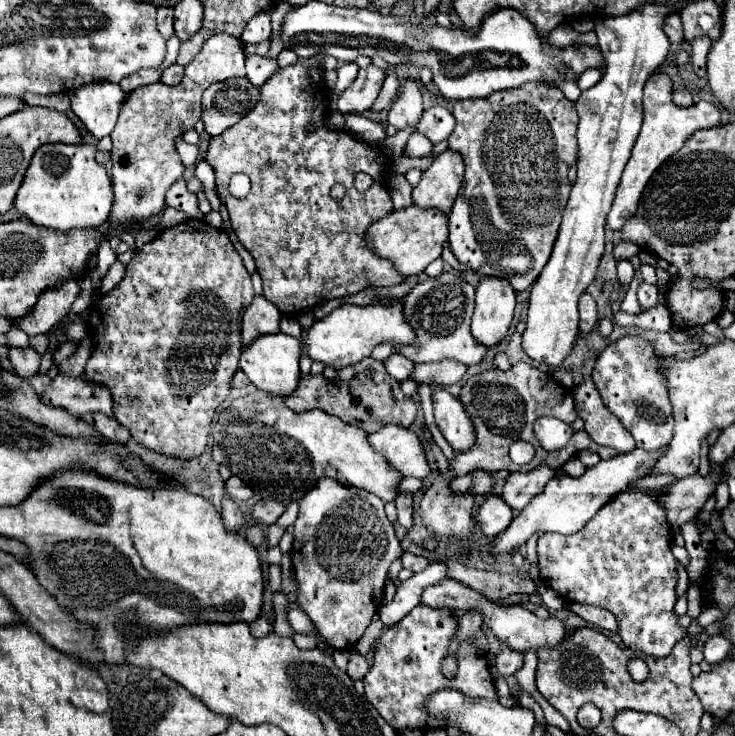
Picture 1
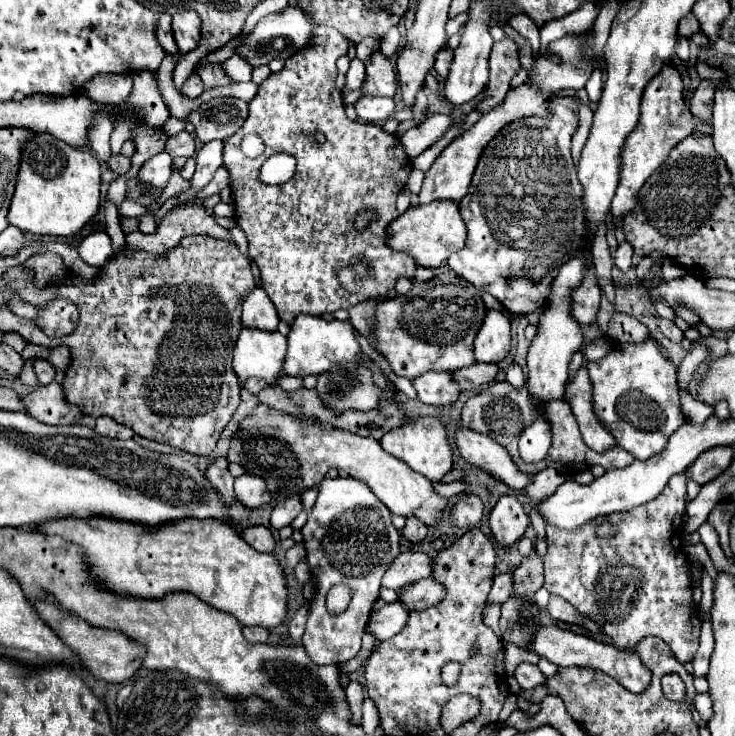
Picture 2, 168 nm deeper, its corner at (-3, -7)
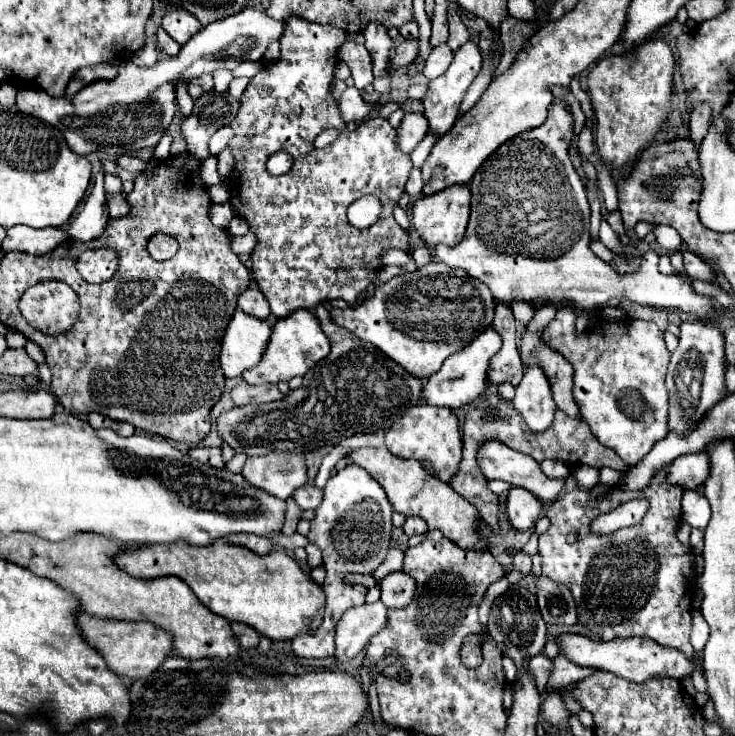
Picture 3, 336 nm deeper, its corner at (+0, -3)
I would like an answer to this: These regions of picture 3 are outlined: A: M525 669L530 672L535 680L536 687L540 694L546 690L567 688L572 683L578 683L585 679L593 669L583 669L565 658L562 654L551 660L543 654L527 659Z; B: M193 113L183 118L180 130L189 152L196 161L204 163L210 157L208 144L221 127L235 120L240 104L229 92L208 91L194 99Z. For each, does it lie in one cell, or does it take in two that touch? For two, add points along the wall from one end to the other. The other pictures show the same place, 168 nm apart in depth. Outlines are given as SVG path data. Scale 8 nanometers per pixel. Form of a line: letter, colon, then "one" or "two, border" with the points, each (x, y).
A: two, border (552, 660), (550, 674), (545, 686), (546, 689)
B: one

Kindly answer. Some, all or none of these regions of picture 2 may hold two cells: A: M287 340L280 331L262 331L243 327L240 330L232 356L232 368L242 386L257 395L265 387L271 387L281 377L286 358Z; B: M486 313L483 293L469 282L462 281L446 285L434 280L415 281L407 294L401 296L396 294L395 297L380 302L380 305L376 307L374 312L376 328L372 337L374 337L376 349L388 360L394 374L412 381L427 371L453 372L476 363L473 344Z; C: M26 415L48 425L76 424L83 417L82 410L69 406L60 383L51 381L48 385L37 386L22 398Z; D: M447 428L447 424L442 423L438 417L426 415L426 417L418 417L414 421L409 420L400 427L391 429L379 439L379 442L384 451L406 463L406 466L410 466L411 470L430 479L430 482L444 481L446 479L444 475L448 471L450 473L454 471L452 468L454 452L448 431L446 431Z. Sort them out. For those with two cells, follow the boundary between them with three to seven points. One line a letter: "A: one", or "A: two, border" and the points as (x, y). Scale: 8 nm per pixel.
A: two, border (242, 383), (249, 377), (259, 377), (264, 378), (270, 384)
B: one
C: one
D: one

